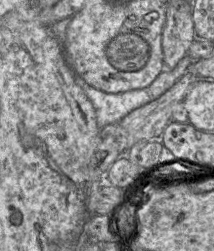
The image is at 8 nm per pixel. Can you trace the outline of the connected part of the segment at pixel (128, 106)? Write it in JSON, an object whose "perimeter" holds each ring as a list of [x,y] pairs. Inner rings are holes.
{"perimeter":[[[75,76],[75,81],[92,103],[99,128],[117,124],[128,113],[151,101],[147,89],[144,88],[121,93],[106,93],[90,86],[78,76]]]}

